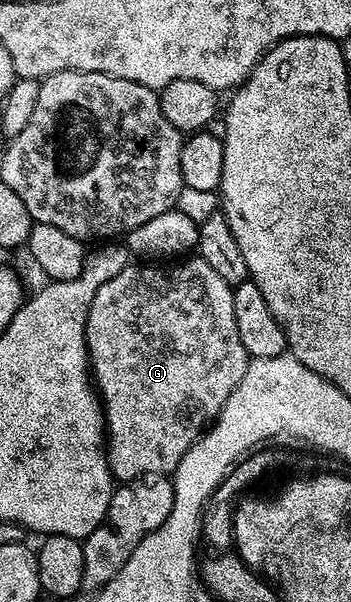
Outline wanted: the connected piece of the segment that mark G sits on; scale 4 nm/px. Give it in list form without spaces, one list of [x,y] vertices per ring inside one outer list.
[[[187,257],[170,265],[147,266],[151,267],[129,265],[121,269],[117,277],[109,277],[109,281],[101,283],[91,296],[87,314],[87,355],[91,359],[93,383],[99,392],[103,421],[107,425],[107,464],[111,467],[112,476],[119,481],[144,479],[146,475],[170,476],[174,473],[183,454],[204,434],[205,428],[218,415],[225,401],[229,401],[229,393],[233,393],[241,377],[245,377],[249,362],[245,345],[241,345],[241,337],[237,333],[237,320],[233,314],[233,287],[221,279],[213,266],[207,265],[200,257]]]

